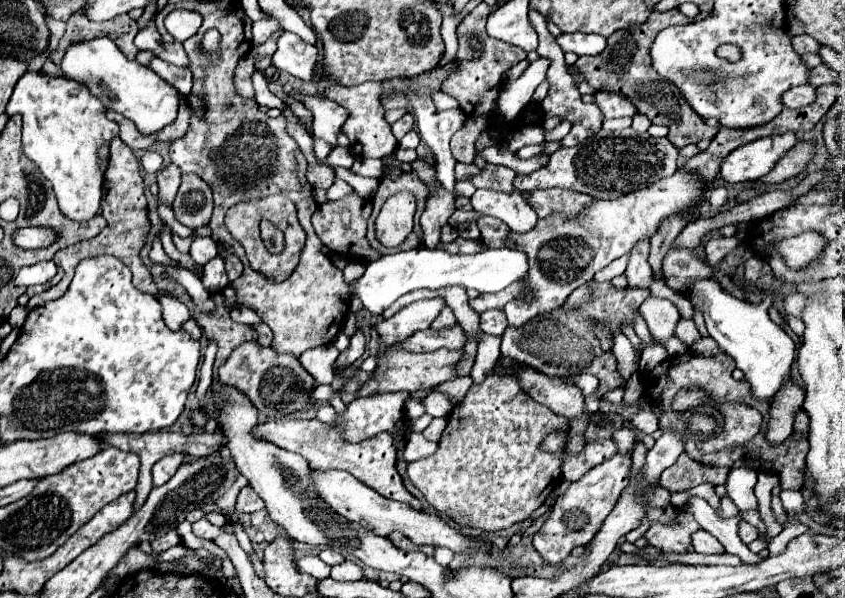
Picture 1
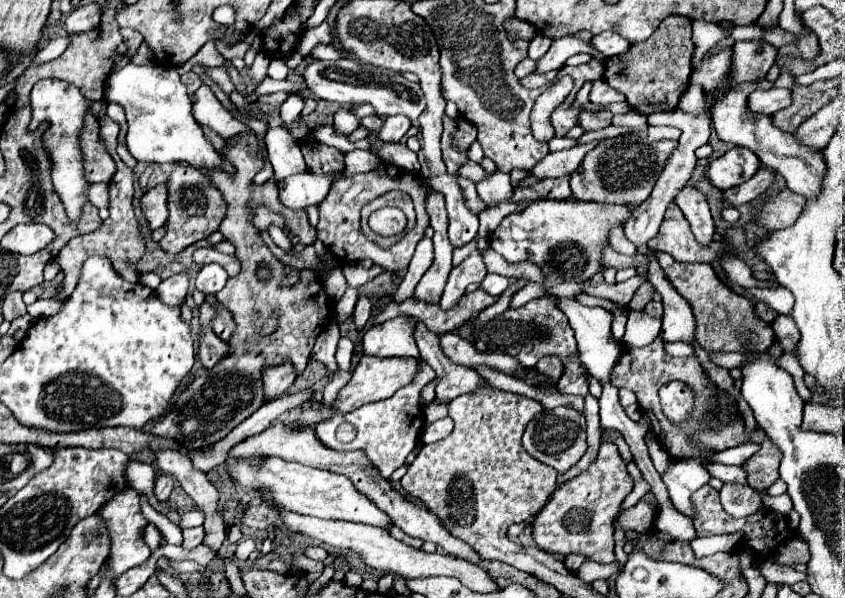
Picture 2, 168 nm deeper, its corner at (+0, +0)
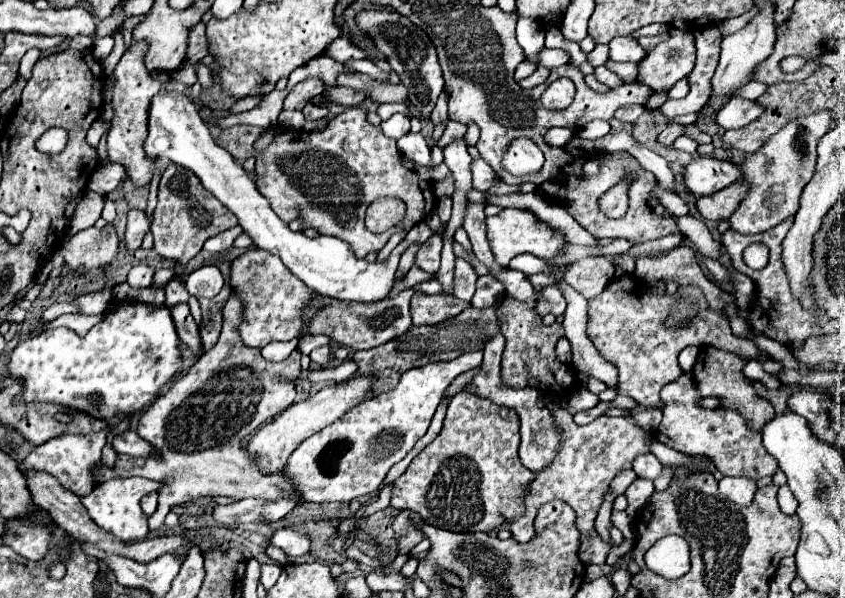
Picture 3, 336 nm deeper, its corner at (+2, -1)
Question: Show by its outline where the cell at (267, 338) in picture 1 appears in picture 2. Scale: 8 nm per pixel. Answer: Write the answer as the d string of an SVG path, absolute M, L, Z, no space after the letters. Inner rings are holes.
M207 296L207 300L217 308L217 318L213 320L213 332L217 332L217 336L221 336L223 340L229 340L231 336L233 336L233 332L235 332L235 320L233 320L233 316L231 316L231 312L227 310L227 308L221 308L217 302L215 302L215 298L211 298L211 296Z

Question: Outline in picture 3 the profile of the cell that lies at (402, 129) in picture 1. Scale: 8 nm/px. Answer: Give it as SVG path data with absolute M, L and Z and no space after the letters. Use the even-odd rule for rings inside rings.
M393 115L393 117L389 117L387 121L381 121L381 129L383 129L383 133L387 135L387 137L391 137L391 139L399 139L399 137L403 137L407 131L409 131L409 117L405 117L405 115Z

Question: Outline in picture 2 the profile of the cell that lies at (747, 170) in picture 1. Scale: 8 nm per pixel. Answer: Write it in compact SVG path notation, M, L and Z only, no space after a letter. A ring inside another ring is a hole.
M733 146L723 156L711 160L709 164L709 180L719 190L735 188L741 182L749 180L761 168L761 160L749 148Z

